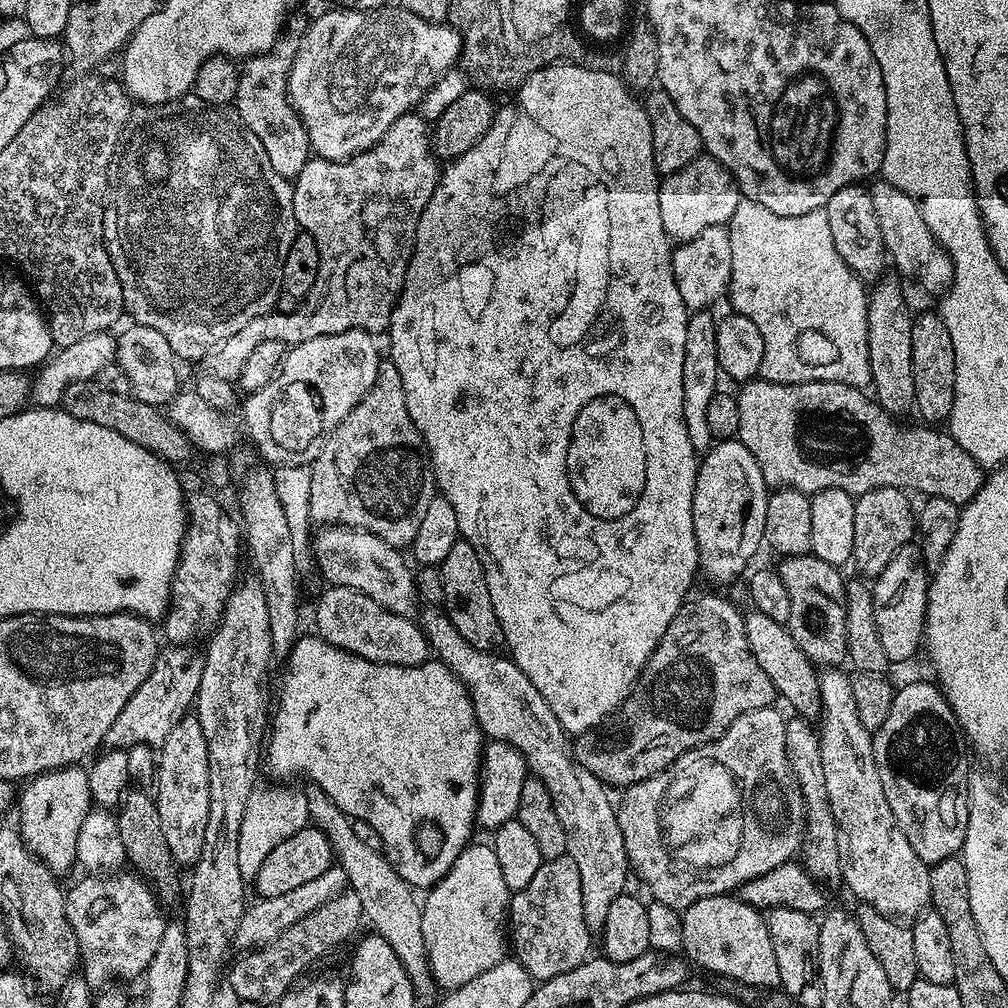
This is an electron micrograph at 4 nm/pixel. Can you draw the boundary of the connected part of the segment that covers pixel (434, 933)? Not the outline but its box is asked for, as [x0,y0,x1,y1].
[421,843,512,988]

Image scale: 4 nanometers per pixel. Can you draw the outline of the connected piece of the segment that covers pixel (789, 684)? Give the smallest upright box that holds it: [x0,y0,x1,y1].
[744,610,822,718]

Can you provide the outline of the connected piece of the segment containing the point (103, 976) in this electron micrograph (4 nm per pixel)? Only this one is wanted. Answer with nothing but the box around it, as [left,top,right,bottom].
[76,874,166,990]

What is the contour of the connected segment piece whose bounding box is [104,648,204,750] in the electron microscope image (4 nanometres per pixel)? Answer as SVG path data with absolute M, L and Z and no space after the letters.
M168 648L165 652L163 649L146 682L134 690L130 702L122 706L122 714L118 714L110 730L106 730L104 744L112 750L127 750L139 744L159 746L166 734L170 734L176 723L195 705L203 669L203 659L188 648Z

